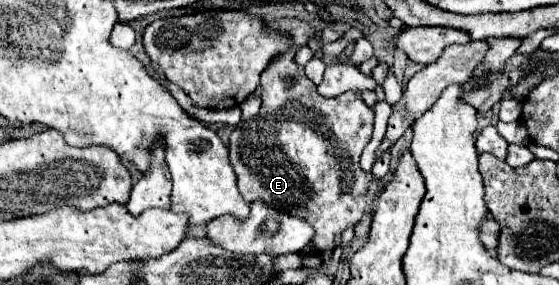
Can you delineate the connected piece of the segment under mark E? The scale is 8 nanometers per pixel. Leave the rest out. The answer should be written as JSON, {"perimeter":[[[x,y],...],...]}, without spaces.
{"perimeter":[[[295,50],[285,52],[263,72],[261,110],[257,116],[235,126],[229,136],[229,152],[243,200],[247,204],[261,200],[269,208],[309,222],[315,228],[315,236],[309,242],[307,254],[319,256],[327,250],[335,250],[337,234],[343,234],[347,228],[355,228],[361,222],[363,214],[373,210],[373,202],[383,188],[383,180],[373,178],[373,174],[361,170],[359,166],[361,152],[371,140],[371,108],[359,96],[319,96],[315,84],[305,76],[303,68],[293,62],[293,56]]]}

